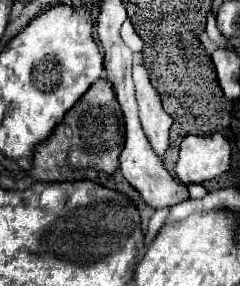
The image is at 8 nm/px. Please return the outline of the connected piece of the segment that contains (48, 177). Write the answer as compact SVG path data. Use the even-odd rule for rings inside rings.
M98 79L86 93L84 97L70 109L70 113L64 117L64 121L56 127L50 139L46 139L42 145L38 145L32 161L34 169L30 175L38 181L82 181L82 179L98 179L98 175L106 173L112 175L118 169L118 155L124 149L124 117L116 99L116 93L110 85L108 79ZM70 117L76 117L76 123L70 123Z

